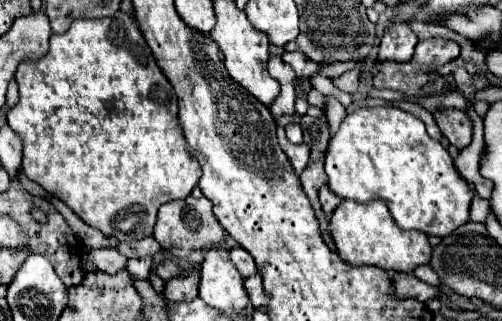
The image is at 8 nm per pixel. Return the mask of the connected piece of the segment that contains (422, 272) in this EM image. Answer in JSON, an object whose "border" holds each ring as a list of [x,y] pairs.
{"border":[[[422,265],[420,267],[417,267],[413,271],[413,274],[421,281],[426,282],[432,286],[440,285],[440,279],[438,275],[433,271],[433,269],[429,265]]]}

